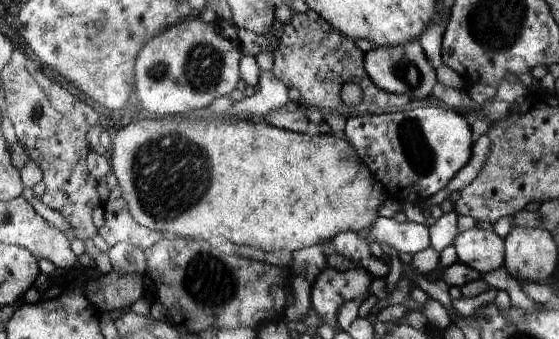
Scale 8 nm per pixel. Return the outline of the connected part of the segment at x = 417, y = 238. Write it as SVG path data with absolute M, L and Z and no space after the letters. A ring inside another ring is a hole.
M379 217L370 232L367 242L378 242L386 250L394 248L398 253L417 254L431 247L429 228L422 224Z

